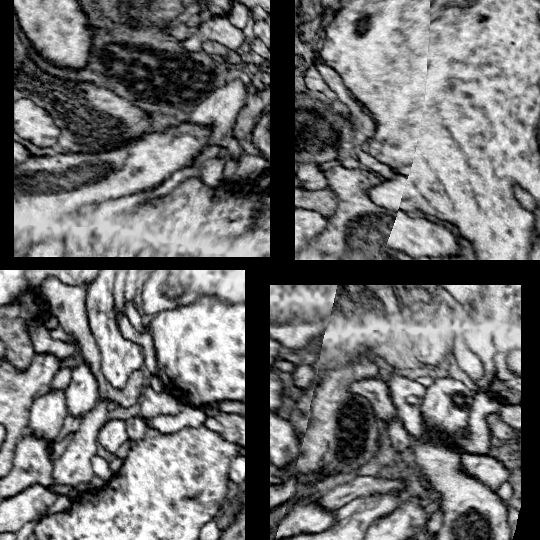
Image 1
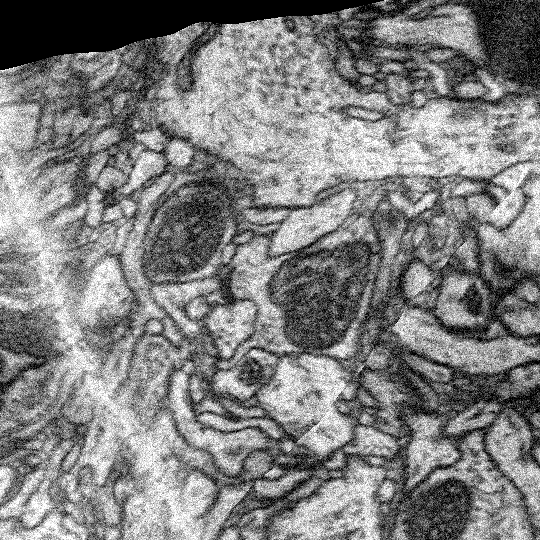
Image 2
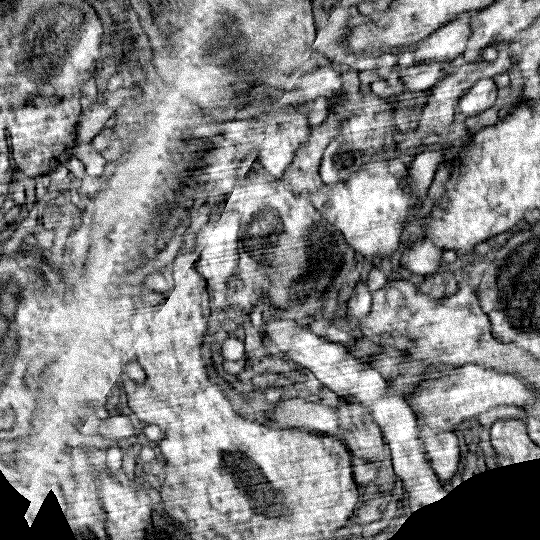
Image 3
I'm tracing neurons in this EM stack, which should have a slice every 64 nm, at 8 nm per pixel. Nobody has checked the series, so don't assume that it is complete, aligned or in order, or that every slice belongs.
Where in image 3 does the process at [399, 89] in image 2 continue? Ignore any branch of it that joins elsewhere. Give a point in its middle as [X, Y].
[118, 426]

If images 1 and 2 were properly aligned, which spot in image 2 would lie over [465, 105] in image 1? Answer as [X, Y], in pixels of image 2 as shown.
[276, 87]

